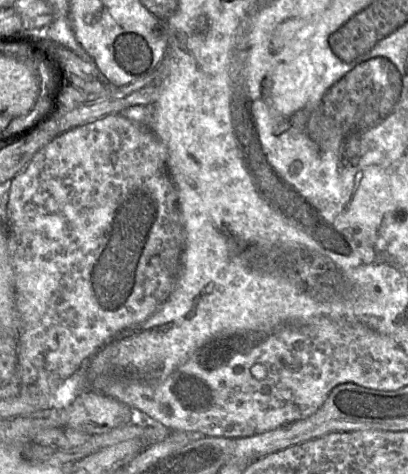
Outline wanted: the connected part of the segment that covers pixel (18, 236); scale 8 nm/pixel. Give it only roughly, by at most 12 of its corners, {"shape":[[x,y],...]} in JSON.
{"shape":[[120,113],[12,180],[18,395],[170,296],[167,146]]}

